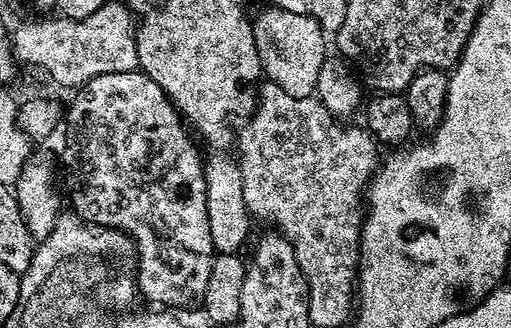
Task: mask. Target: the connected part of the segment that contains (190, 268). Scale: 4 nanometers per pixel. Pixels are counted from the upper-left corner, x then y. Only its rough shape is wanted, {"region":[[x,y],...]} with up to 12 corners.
{"region":[[141,69],[68,106],[73,213],[170,304],[215,249],[206,167]]}

